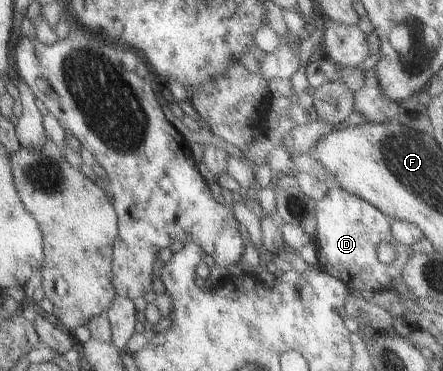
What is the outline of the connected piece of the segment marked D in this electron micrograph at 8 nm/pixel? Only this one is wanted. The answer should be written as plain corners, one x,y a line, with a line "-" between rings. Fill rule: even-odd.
329,188
327,193
321,199
314,200
315,203
315,258
316,265
325,273
344,283
349,291
370,291
377,293
379,291
389,291
394,289
394,284
401,282
401,271
405,261
411,257
410,246
397,243
391,233
389,233
389,223
391,218
360,197
349,193
341,188
-
378,252
389,253
390,260
382,263
377,260

